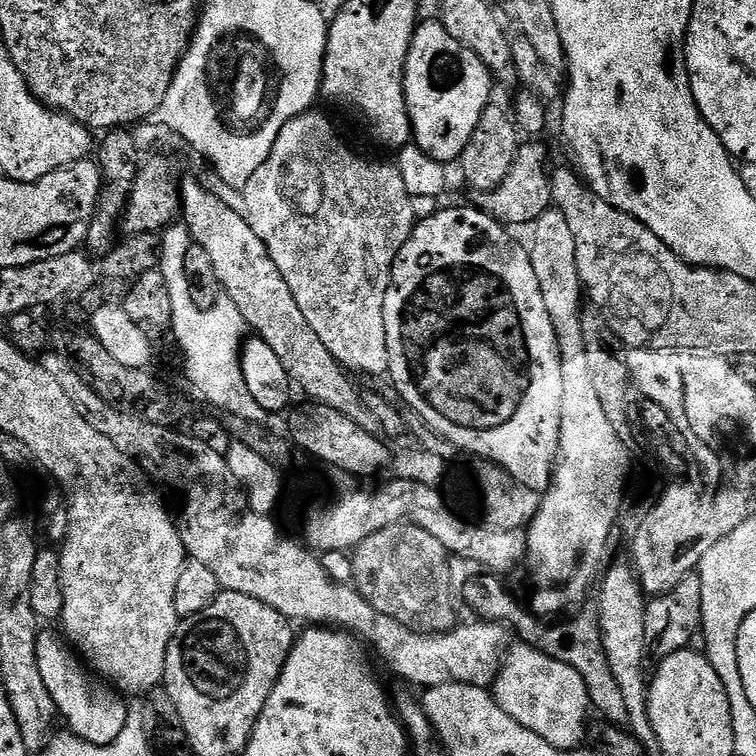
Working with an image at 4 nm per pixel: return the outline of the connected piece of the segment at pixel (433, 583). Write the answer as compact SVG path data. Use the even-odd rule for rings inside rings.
M413 524L386 526L356 545L350 559L351 583L356 591L370 606L383 609L402 626L414 632L435 633L448 632L458 624L452 572L448 569L450 553L426 530Z

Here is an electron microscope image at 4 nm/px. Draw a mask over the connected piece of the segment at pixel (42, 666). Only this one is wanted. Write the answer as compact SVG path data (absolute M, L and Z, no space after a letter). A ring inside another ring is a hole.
M46 630L39 633L37 658L42 679L46 682L46 689L49 690L57 704L59 715L63 722L65 720L69 724L67 727L73 733L76 731L81 736L84 744L114 742L114 738L118 738L118 734L122 734L122 730L126 726L130 711L129 705L126 706L122 701L116 700L117 693L115 691L108 690L104 696L105 681L89 671L85 661L73 651L67 639L57 636Z

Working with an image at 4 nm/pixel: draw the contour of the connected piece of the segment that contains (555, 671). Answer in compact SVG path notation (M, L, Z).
M513 643L503 653L490 691L498 706L502 706L514 722L526 726L526 730L538 734L538 738L550 742L550 746L560 748L566 754L571 753L571 748L578 747L588 732L590 705L582 674L578 674L574 666L566 666L566 662L558 662L528 644Z

